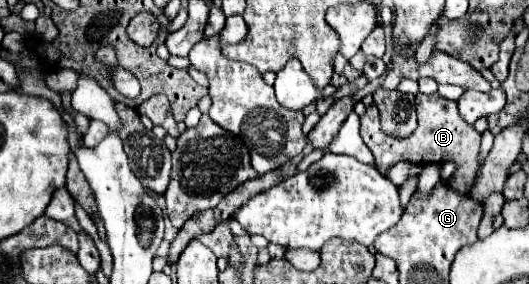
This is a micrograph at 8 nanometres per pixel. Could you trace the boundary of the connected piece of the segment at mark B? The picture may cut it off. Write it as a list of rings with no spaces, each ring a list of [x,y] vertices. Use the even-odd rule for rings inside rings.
[[[437,92],[435,94],[417,94],[415,108],[417,108],[417,122],[419,122],[417,130],[409,138],[399,140],[399,138],[387,136],[381,130],[377,106],[375,104],[367,106],[365,114],[361,116],[361,138],[369,146],[369,150],[373,152],[377,168],[381,172],[385,172],[397,162],[413,162],[413,164],[455,162],[457,170],[455,170],[449,186],[455,188],[457,192],[467,194],[473,180],[475,180],[475,172],[477,172],[477,154],[479,154],[479,142],[481,142],[479,132],[461,120],[461,116],[457,114],[455,100],[447,100]]]

